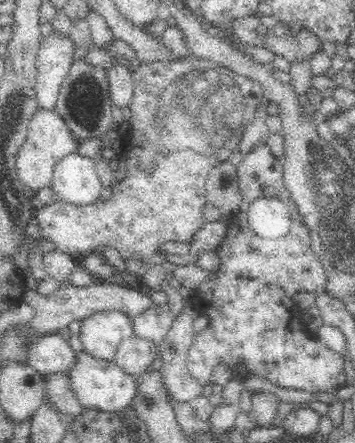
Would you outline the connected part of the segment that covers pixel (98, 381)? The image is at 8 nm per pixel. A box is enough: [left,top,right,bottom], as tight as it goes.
[69,351,139,413]

